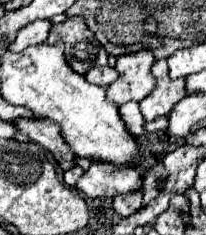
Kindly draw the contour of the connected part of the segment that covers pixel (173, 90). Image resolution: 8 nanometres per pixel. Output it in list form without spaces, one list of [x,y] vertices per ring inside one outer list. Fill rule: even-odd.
[[[156,61],[152,67],[152,73],[156,77],[154,91],[140,101],[140,111],[144,115],[144,121],[154,121],[158,117],[168,117],[172,107],[186,97],[186,79],[170,79],[166,61]]]

